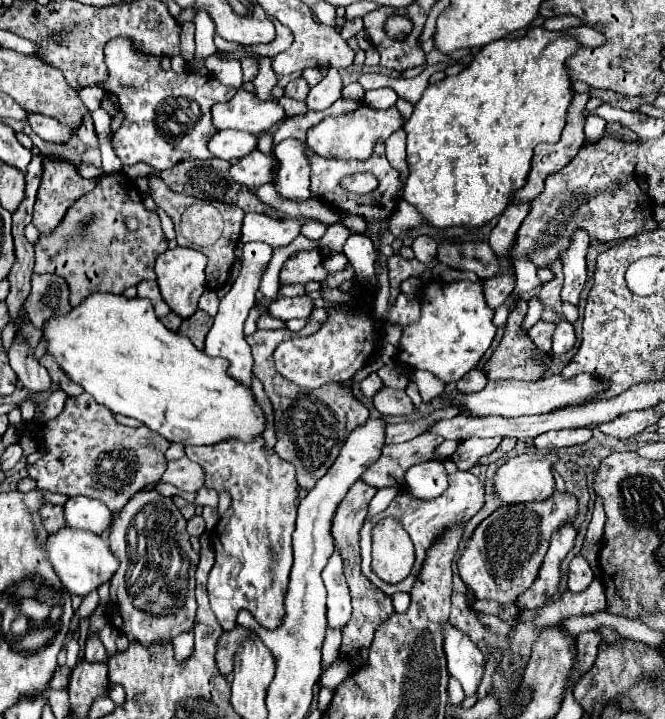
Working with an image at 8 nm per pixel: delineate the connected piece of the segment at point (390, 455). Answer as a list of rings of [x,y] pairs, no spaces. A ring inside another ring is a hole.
[[[420,434],[410,442],[386,444],[382,456],[360,476],[368,486],[374,488],[404,488],[404,474],[410,466],[436,460],[434,448],[442,444],[444,438],[436,434]]]

